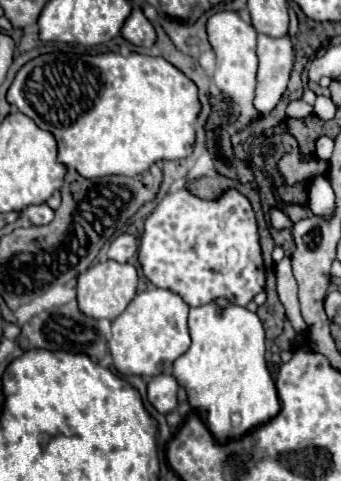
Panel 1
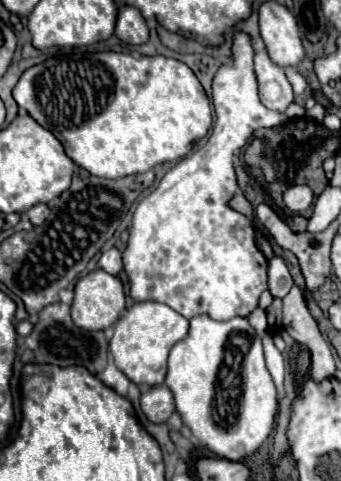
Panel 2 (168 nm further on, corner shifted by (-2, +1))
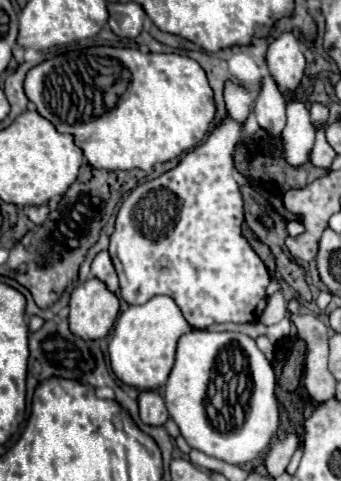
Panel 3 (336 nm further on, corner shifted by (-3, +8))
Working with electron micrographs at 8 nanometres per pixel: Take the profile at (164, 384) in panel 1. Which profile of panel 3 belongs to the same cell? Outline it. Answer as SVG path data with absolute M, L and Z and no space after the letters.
M152 390L140 392L138 408L140 408L140 420L148 426L164 426L168 420L168 410L164 404L164 398Z

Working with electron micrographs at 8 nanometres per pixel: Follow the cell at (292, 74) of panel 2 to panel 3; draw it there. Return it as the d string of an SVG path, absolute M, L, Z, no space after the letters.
M298 100L288 102L286 116L288 122L282 130L282 156L290 166L300 168L310 158L314 146L314 126L310 122L308 108Z

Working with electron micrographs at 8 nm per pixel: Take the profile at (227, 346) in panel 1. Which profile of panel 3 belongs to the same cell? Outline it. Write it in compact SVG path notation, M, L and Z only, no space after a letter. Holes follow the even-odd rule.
M192 330L178 340L176 350L176 364L170 372L170 378L166 382L166 408L170 418L178 424L180 434L190 444L190 448L196 448L204 452L206 456L224 460L228 464L246 464L252 460L258 460L270 446L272 438L278 430L278 400L276 400L276 376L272 370L272 364L266 360L266 356L258 350L256 342L242 334L242 332L206 332L206 330ZM214 364L236 364L236 370L240 370L240 386L244 386L244 396L240 404L240 412L236 412L230 432L220 432L212 426L208 414L206 414L206 390L210 382L210 372Z

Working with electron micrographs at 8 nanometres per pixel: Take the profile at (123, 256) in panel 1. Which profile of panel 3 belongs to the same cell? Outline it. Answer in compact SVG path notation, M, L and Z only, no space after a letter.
M100 252L94 258L94 262L92 262L92 276L102 280L110 292L118 290L118 276L116 276L116 270L112 266L112 260L110 260L108 252Z

